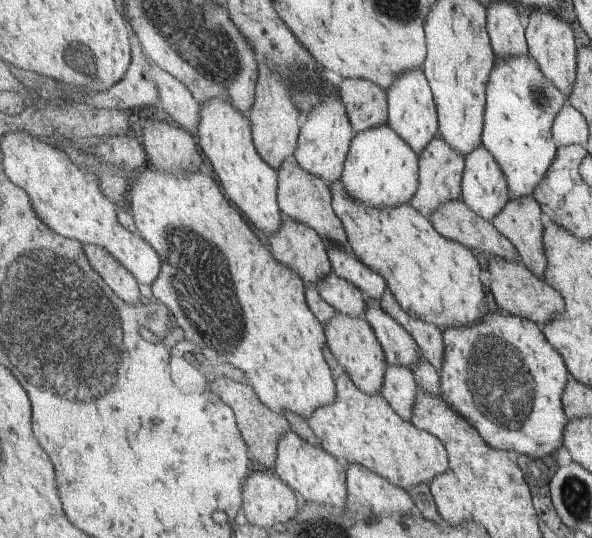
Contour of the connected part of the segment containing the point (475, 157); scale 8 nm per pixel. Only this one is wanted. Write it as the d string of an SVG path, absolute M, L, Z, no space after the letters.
M483 143L466 156L462 198L475 213L491 221L511 199L502 165Z

